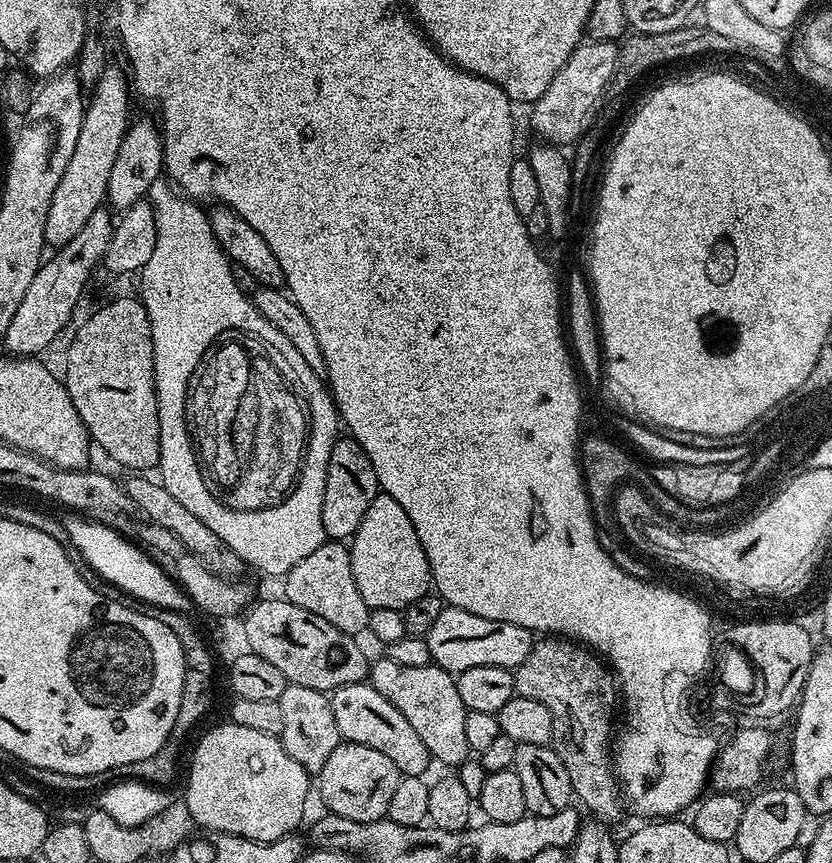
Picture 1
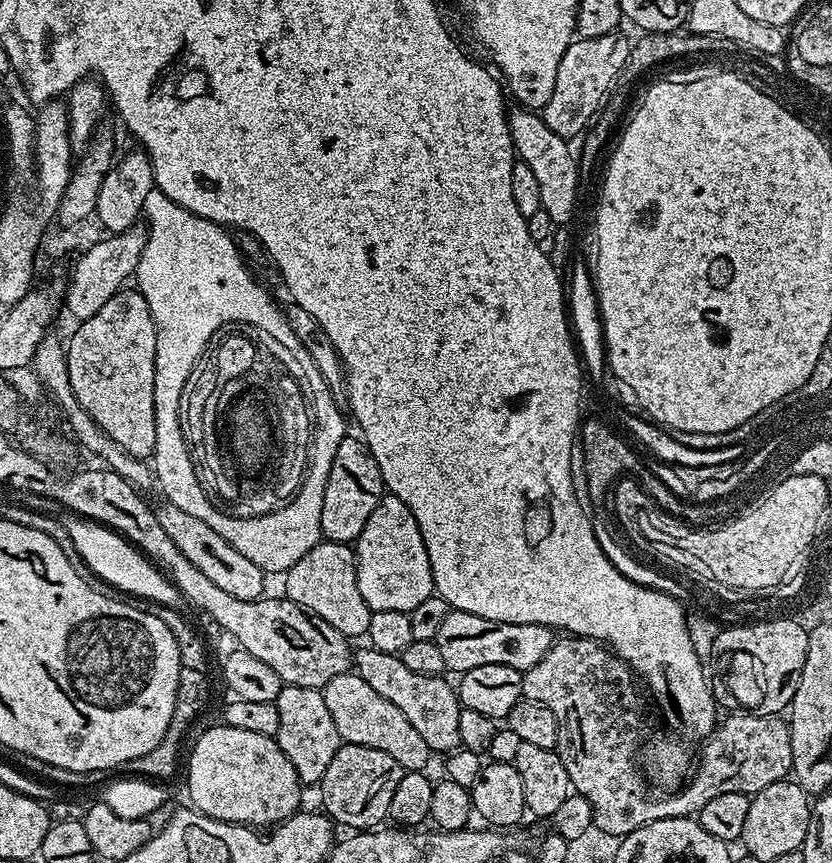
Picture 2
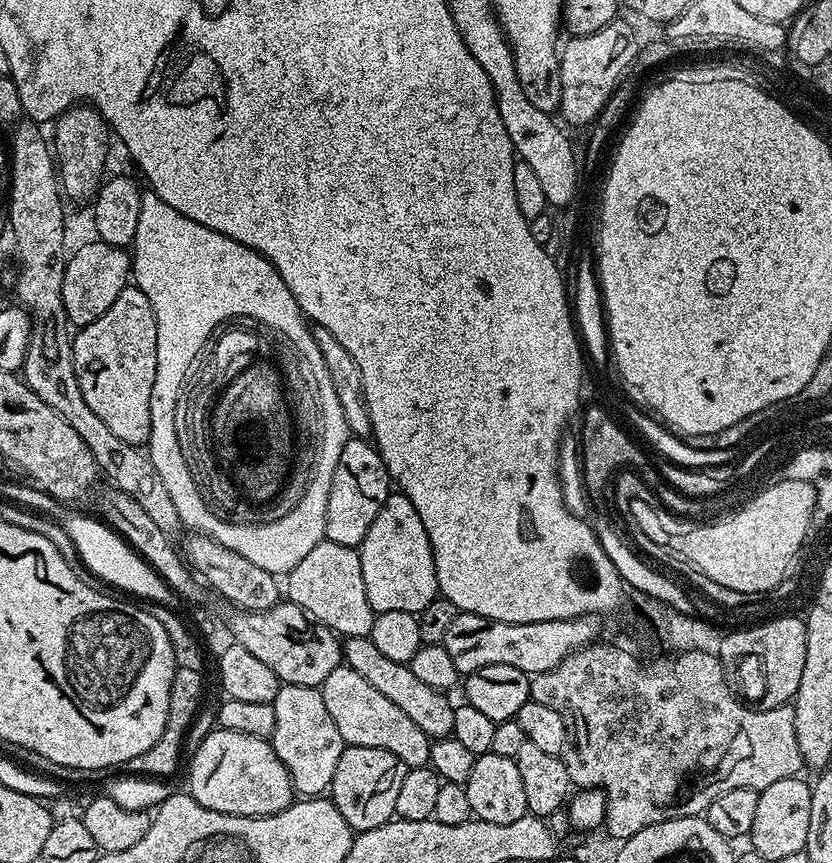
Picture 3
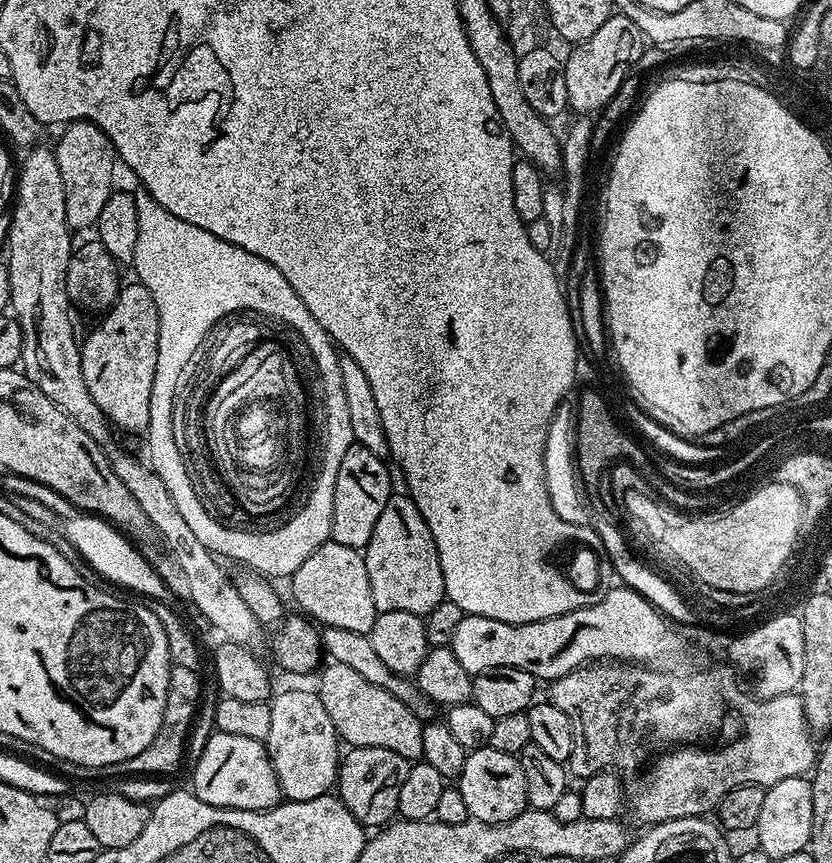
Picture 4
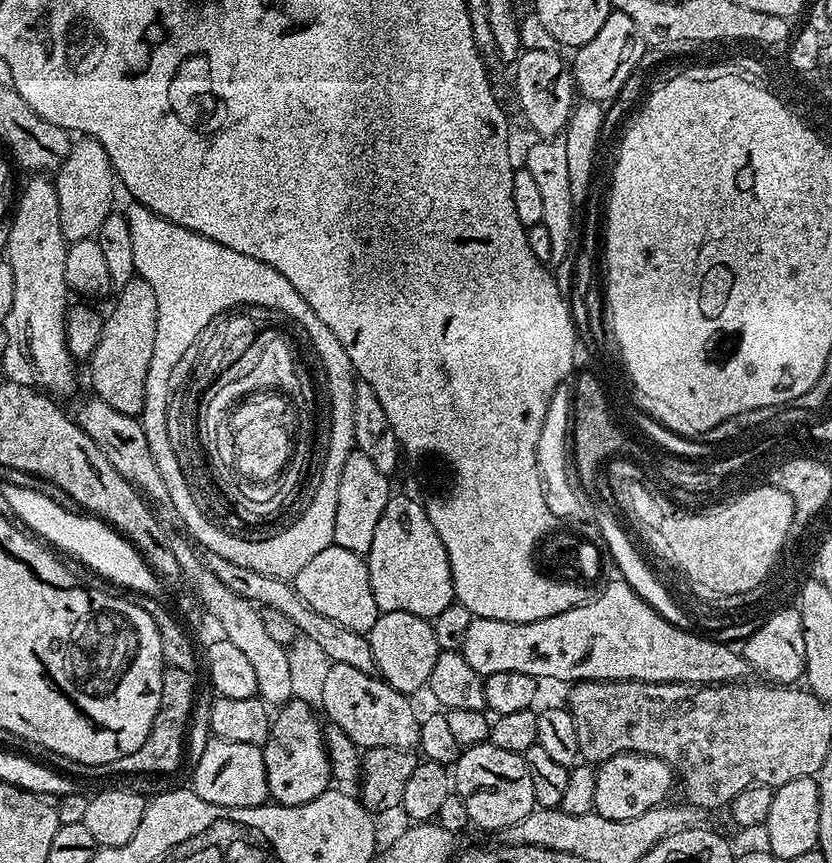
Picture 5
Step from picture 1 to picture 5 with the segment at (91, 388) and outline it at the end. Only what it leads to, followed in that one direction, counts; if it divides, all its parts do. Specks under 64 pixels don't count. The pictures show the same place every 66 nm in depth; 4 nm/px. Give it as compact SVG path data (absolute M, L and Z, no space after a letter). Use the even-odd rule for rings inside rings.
M134 278L119 289L116 309L107 313L100 341L90 357L92 364L92 388L99 399L106 401L114 410L122 410L122 414L139 417L144 405L146 390L146 374L150 370L150 358L154 358L154 334L158 330L158 298L154 298L154 290L150 282Z

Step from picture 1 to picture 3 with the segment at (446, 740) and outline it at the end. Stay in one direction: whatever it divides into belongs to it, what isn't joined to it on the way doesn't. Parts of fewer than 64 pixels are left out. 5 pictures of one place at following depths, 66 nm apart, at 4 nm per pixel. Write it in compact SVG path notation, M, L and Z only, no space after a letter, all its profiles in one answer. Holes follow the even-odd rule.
M350 636L342 644L342 660L347 667L354 670L374 690L378 690L384 697L390 698L394 706L402 706L412 721L418 725L418 730L422 730L432 740L440 740L444 736L452 735L454 726L454 704L448 701L449 698L445 693L434 690L434 686L426 686L426 682L414 675L414 670L410 670L407 664L399 664L382 654L378 646L367 636Z

